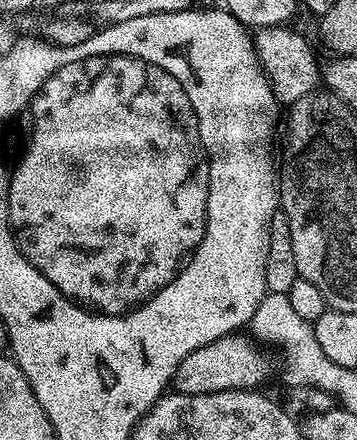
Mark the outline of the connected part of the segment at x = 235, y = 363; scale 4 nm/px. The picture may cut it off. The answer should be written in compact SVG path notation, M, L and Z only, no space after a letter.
M241 333L224 335L195 349L195 353L187 353L173 374L171 383L176 394L198 395L260 388L265 379L265 359L261 356L261 349L250 338L244 339L243 336Z

